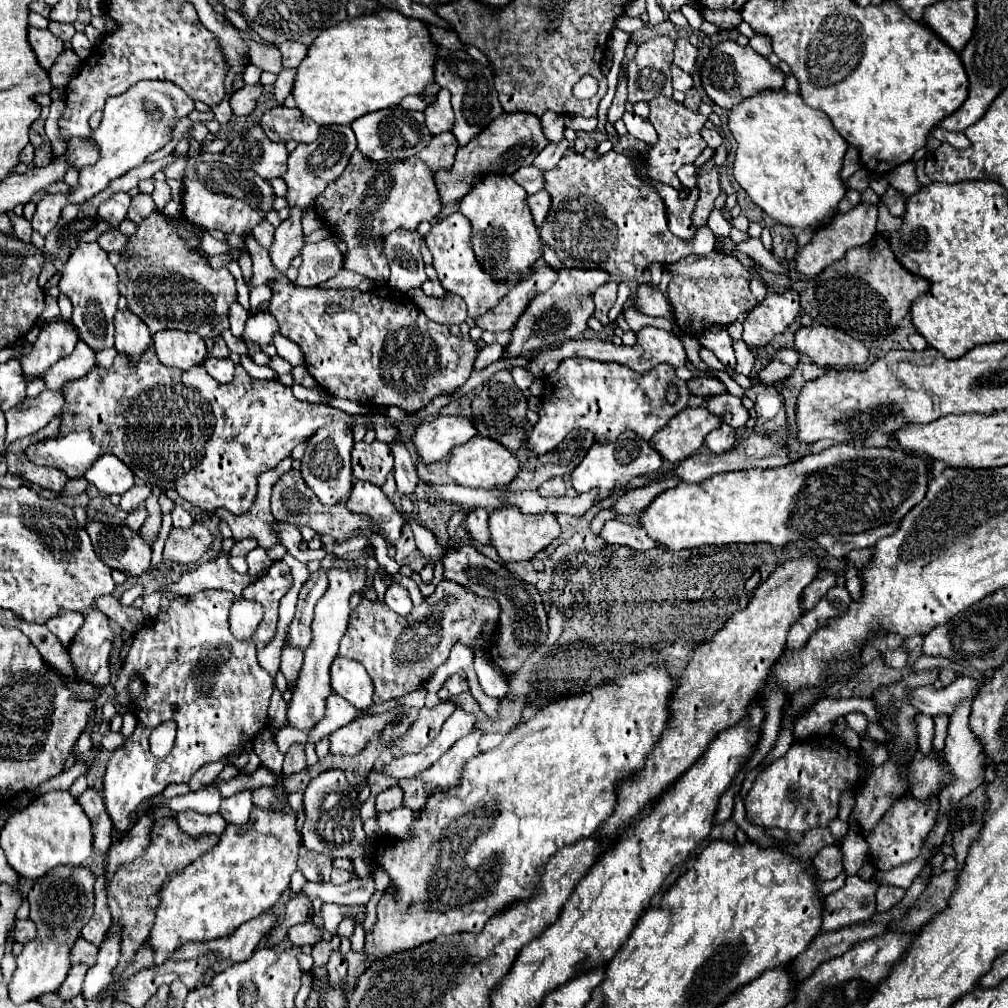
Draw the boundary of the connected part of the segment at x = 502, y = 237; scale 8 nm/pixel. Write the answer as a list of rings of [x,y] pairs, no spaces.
[[[484,176],[484,180],[478,180],[472,192],[460,202],[460,212],[472,224],[472,248],[476,258],[498,280],[506,280],[508,272],[528,274],[542,256],[542,240],[528,208],[528,196],[512,176]]]

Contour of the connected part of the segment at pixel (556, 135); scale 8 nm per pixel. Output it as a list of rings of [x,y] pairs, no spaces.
[[[546,112],[542,118],[542,128],[544,134],[548,134],[546,138],[550,142],[558,142],[564,136],[564,116],[556,114],[556,112]]]

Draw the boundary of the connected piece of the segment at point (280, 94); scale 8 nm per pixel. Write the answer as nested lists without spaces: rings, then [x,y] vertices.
[[[284,68],[280,74],[278,74],[278,80],[274,84],[274,96],[276,96],[276,102],[282,104],[284,98],[292,92],[292,84],[296,80],[296,70],[294,68]]]

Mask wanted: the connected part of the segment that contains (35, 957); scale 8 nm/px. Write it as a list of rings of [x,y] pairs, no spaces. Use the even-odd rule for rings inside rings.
[[[82,866],[54,868],[44,878],[34,882],[28,900],[30,900],[30,918],[38,924],[40,936],[24,944],[24,950],[16,956],[16,972],[12,974],[12,982],[8,984],[8,992],[14,1004],[24,1004],[42,994],[56,992],[60,984],[66,980],[70,962],[72,964],[82,962],[88,966],[96,962],[96,946],[90,946],[84,938],[78,938],[82,926],[92,918],[94,912],[94,874],[88,868]],[[70,946],[72,952],[68,960]]]

